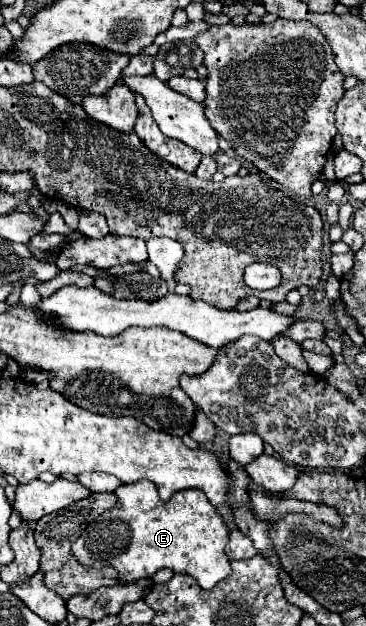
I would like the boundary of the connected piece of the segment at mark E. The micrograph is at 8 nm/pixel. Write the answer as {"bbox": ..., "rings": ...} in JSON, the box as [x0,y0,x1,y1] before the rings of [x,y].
{"bbox":[72,480,232,588],"rings":[[[140,480],[122,484],[116,498],[116,506],[90,522],[84,534],[72,544],[72,554],[82,566],[96,570],[112,566],[118,570],[120,582],[152,578],[158,570],[170,568],[172,572],[192,576],[202,588],[216,586],[232,572],[224,552],[228,528],[204,492],[194,488],[180,490],[174,494],[174,500],[162,502],[152,482]]]}

